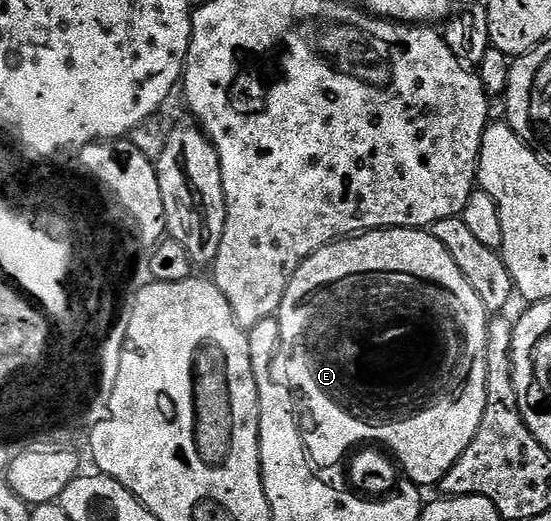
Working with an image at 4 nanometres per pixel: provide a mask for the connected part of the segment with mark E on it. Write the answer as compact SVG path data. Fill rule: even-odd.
M379 228L376 232L362 232L359 236L337 240L334 244L327 244L324 248L319 248L314 254L310 254L310 258L306 258L306 262L302 262L302 266L298 266L294 278L290 278L290 286L286 286L286 294L280 303L278 319L280 321L279 351L293 356L290 387L298 397L298 408L302 413L299 417L300 433L304 439L304 448L308 451L308 455L316 457L316 461L320 461L320 464L332 464L332 461L336 460L338 456L348 454L352 448L352 440L365 440L366 443L373 446L377 444L386 446L401 473L407 476L411 483L417 486L439 485L440 479L448 473L450 466L454 466L454 462L458 462L458 458L462 458L462 454L466 450L466 446L470 446L474 434L478 434L478 426L482 422L482 410L486 410L486 362L488 361L488 321L490 319L490 313L482 306L482 298L478 298L478 294L474 294L474 286L470 286L470 282L466 282L466 278L462 278L462 270L458 270L454 258L450 258L450 254L446 250L446 246L442 246L442 242L438 242L438 238L434 238L431 231L418 228Z

